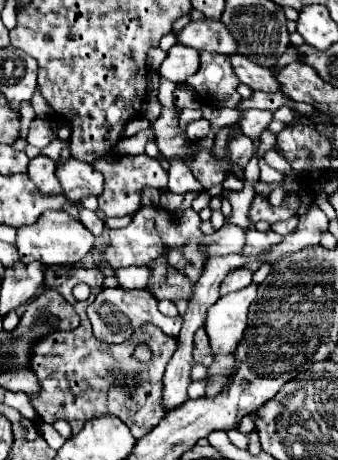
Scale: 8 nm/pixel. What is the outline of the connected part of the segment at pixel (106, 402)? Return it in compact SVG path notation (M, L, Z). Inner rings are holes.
M61 265L45 267L45 287L59 291L65 297L65 301L73 303L75 311L81 317L81 325L75 331L49 333L33 343L29 369L37 375L41 391L31 399L31 405L45 423L55 423L59 419L65 419L71 425L73 435L79 433L83 423L93 419L93 415L97 417L117 415L129 427L131 435L139 439L147 435L165 415L162 405L163 371L159 370L159 365L155 365L153 359L148 364L135 360L132 357L133 352L136 345L146 343L154 359L159 362L159 358L164 359L164 351L175 351L177 343L159 328L150 341L139 339L140 329L136 330L129 340L119 345L105 345L99 339L95 339L85 311L87 311L87 305L95 299L95 295L103 291L103 281L105 281L105 275L95 267L93 269L85 269L85 267L77 269L77 267L61 267ZM77 283L87 283L91 287L89 299L75 301L75 297L71 295L71 289ZM117 373L121 373L123 381L117 381Z

